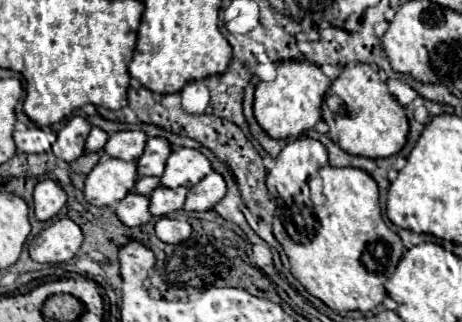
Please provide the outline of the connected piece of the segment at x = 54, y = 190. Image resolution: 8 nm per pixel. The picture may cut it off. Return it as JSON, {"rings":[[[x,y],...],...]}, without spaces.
{"rings":[[[42,180],[34,188],[34,214],[38,220],[52,220],[66,204],[68,194],[56,180]]]}

